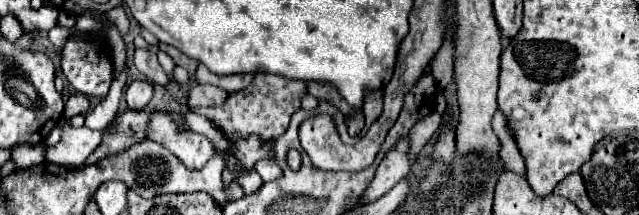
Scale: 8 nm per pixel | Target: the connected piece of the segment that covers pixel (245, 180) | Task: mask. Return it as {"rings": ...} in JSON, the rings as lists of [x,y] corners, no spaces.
{"rings":[[[254,170],[248,172],[248,174],[240,174],[236,178],[236,182],[244,188],[244,194],[252,194],[252,192],[258,191],[263,184],[262,178]]]}

